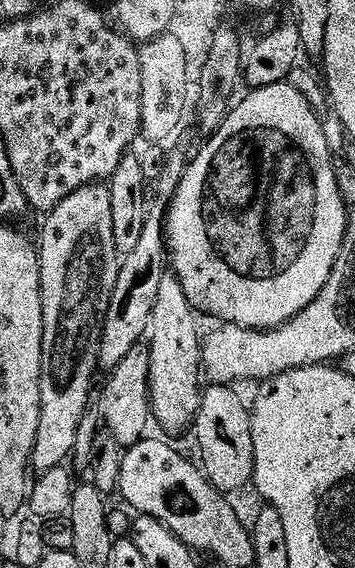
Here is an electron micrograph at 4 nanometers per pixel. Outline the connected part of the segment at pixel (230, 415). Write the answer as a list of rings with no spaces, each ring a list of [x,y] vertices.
[[[223,385],[205,388],[194,422],[204,476],[215,489],[219,489],[225,495],[233,495],[232,493],[246,488],[247,485],[249,488],[256,476],[252,414],[249,406],[244,406],[243,399],[234,390],[235,388]]]

